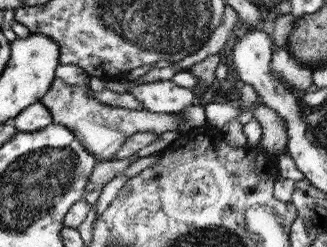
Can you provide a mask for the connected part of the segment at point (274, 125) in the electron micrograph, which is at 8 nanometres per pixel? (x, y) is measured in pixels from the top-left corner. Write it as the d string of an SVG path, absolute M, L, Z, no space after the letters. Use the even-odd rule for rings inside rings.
M262 104L254 108L252 114L263 129L259 148L268 155L277 155L287 147L287 130L276 110Z

